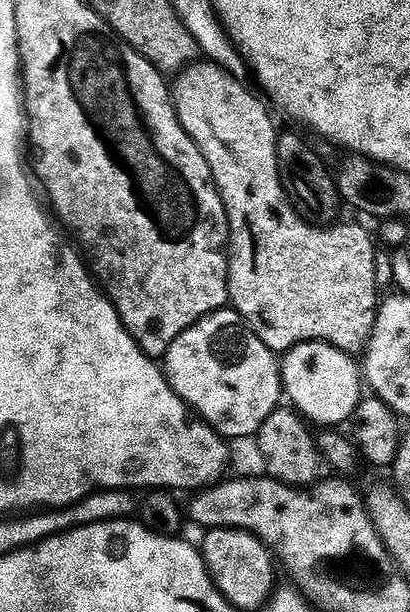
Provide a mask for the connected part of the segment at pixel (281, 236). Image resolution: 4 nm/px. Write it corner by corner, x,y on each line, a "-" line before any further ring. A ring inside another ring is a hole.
206,59
183,70
173,81
179,122
197,143
201,155
205,155
227,208
230,304
276,355
286,353
303,341
316,339
329,341
345,353
358,354
366,346
375,322
376,242
371,242
370,235
359,225
331,225
328,229
307,225
279,173
275,125
266,107
243,84
240,78

